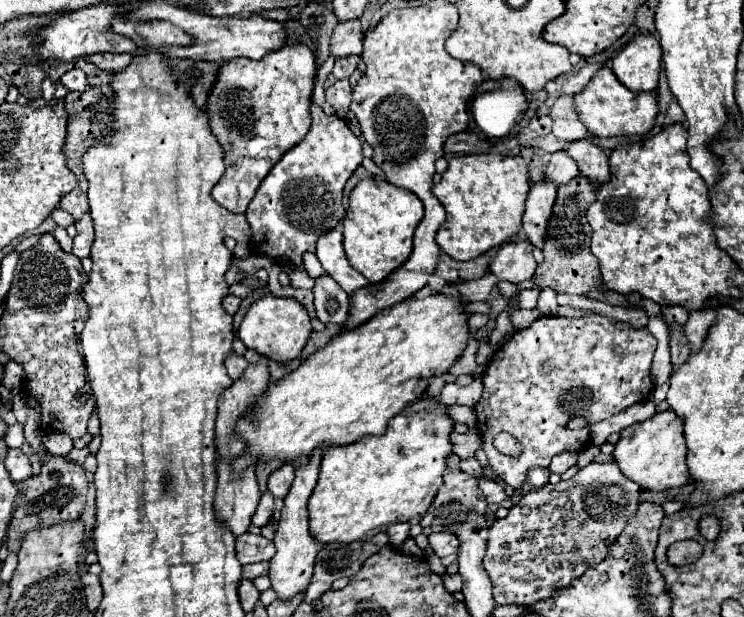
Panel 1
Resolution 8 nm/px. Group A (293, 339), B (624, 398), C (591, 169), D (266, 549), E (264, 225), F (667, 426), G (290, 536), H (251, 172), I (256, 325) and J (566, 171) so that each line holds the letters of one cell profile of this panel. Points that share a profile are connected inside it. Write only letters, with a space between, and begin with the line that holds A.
A I
B
C
D
E
F
G
H
J

